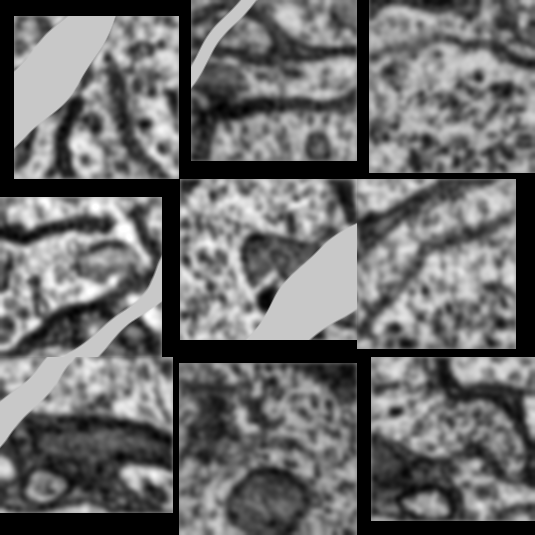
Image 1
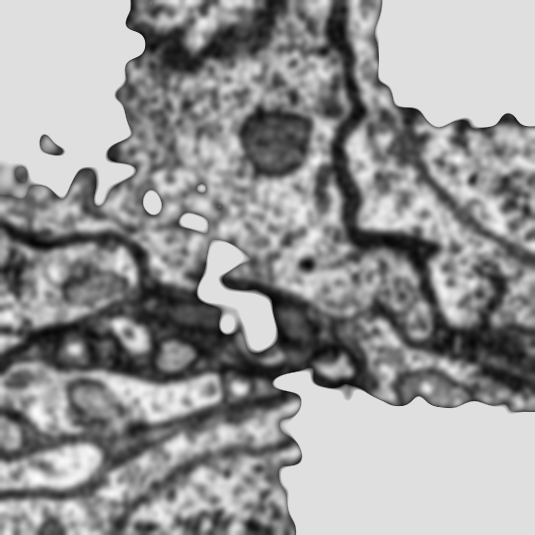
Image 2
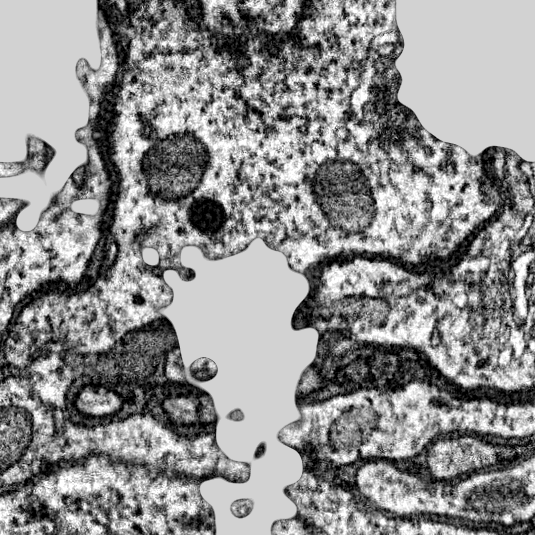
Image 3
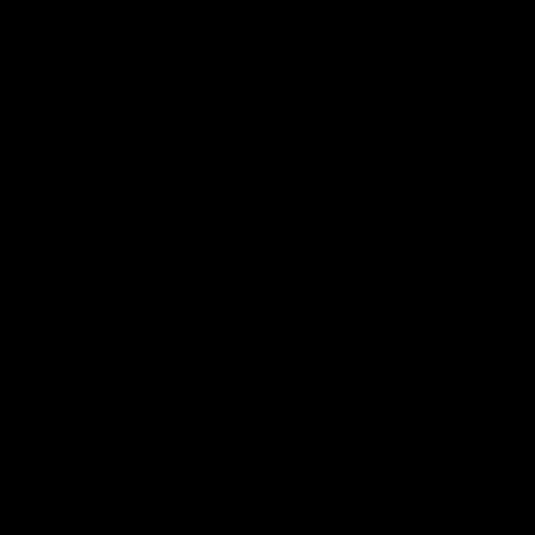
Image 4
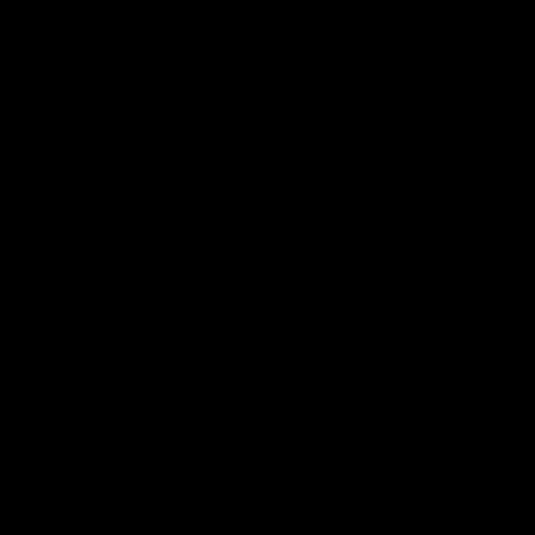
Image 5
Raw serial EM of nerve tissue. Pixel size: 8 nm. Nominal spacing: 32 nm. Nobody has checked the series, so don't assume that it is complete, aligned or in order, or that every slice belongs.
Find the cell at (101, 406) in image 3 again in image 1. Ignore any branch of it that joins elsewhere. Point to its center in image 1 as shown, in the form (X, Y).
(431, 504)

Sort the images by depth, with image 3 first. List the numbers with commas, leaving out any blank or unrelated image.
3, 1, 2

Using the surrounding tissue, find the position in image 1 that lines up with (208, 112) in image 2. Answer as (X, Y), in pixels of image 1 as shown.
(209, 244)

